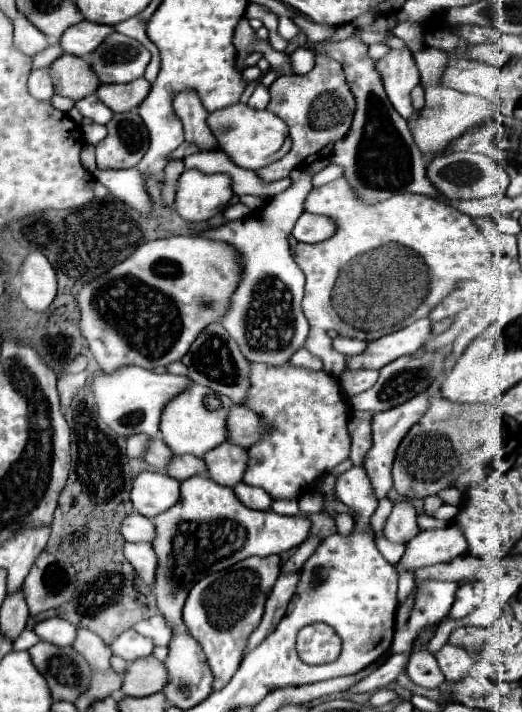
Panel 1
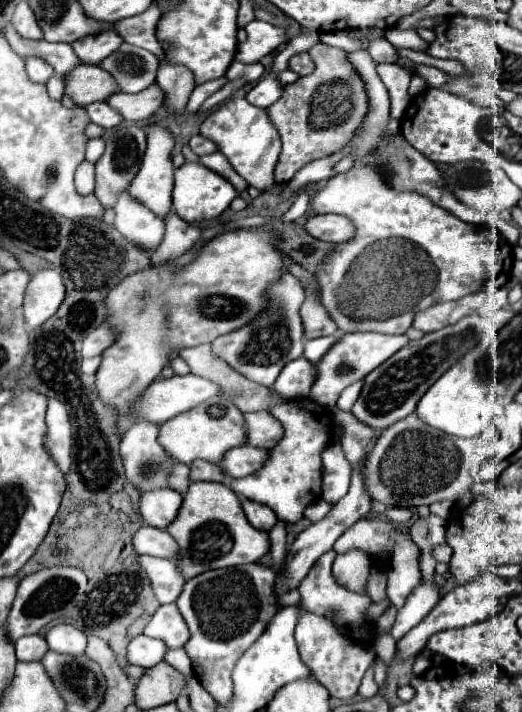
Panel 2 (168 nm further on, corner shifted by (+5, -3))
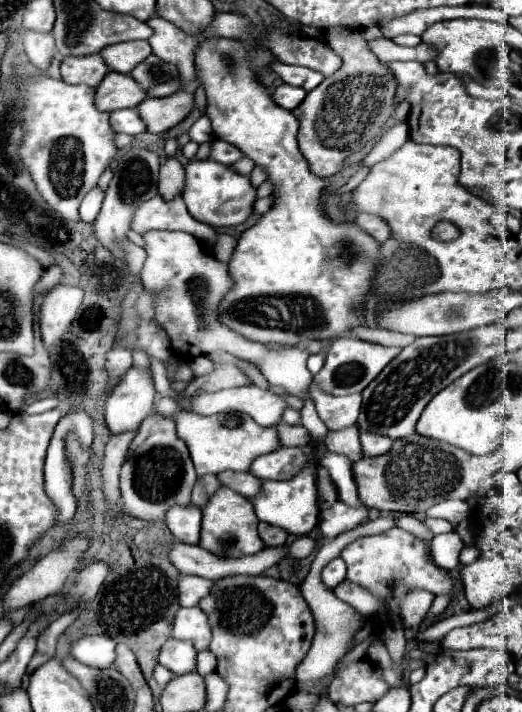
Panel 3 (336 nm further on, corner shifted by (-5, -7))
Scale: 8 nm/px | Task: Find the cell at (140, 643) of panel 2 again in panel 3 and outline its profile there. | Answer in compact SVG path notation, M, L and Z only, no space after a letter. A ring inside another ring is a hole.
M168 640L162 646L158 662L174 674L188 674L196 672L196 656L198 650L190 640Z

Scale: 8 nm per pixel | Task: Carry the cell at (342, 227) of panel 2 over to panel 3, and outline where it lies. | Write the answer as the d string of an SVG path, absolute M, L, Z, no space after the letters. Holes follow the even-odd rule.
M358 214L356 218L356 224L360 228L364 228L366 232L370 232L378 242L386 242L390 238L390 226L380 218L380 216L374 216L374 214Z

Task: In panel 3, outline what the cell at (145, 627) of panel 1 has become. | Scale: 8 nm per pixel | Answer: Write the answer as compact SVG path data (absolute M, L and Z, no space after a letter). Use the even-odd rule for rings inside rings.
M198 606L180 608L174 618L172 638L192 640L198 650L208 648L208 644L212 640L212 632L210 632L210 622L206 620L206 614Z

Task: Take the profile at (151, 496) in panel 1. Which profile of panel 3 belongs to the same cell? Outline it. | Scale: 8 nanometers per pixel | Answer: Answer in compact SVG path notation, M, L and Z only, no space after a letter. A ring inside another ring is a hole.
M174 506L166 514L166 524L170 532L186 544L198 544L200 540L202 510L198 506Z

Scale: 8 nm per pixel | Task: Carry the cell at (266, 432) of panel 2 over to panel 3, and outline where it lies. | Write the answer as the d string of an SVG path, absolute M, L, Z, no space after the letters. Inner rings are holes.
M278 424L276 428L278 428L278 436L280 436L282 446L304 446L310 442L310 434L300 424L296 424L296 426Z

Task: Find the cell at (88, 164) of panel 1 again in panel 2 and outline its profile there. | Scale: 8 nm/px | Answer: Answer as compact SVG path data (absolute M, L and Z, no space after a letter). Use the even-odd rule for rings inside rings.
M88 160L76 168L76 190L80 194L90 194L94 190L94 164Z

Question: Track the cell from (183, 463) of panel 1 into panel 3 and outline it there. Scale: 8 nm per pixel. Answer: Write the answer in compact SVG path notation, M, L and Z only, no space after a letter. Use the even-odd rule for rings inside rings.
M220 472L218 478L222 480L224 486L232 488L234 492L238 492L246 498L252 498L254 494L258 494L258 490L262 486L262 480L258 480L250 472Z

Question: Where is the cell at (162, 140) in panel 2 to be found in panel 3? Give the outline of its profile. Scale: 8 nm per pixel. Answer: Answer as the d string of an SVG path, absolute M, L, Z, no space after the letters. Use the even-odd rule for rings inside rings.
M160 196L140 204L138 212L134 214L132 230L138 234L146 234L150 230L182 230L206 244L216 244L218 232L212 226L206 226L190 216L182 198L172 202L164 202Z

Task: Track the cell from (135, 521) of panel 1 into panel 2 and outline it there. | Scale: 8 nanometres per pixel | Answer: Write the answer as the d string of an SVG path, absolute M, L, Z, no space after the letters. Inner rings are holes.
M140 526L132 536L132 544L138 554L150 554L168 560L174 560L178 552L178 544L168 532L152 526Z

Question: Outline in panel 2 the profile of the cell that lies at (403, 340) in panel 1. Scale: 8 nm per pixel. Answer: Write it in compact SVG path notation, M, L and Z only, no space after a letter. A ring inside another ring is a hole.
M356 332L356 334L344 334L330 350L328 354L318 362L318 378L316 384L312 386L312 392L308 398L312 398L314 402L326 406L326 408L334 408L340 392L350 386L356 380L366 378L374 368L378 368L378 364L386 362L390 356L394 356L400 348L404 348L408 344L408 336L406 334L398 334L398 336L388 336L388 334L378 334L378 332Z

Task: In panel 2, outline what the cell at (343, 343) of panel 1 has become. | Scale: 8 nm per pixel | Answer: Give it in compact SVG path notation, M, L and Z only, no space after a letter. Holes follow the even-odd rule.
M324 336L324 338L314 338L306 342L304 348L304 356L308 356L308 360L312 362L320 362L322 356L338 342L338 336Z

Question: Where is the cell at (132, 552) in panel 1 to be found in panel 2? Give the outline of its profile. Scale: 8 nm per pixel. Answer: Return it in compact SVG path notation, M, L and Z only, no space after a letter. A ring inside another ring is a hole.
M138 556L140 568L146 572L152 590L156 592L156 598L160 604L174 602L184 586L184 578L178 572L176 564L172 560L160 560L156 556Z

